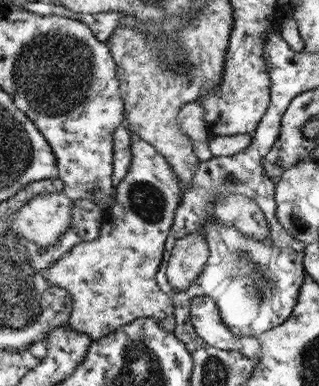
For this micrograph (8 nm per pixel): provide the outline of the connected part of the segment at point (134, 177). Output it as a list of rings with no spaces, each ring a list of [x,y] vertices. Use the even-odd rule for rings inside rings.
[[[127,113],[123,126],[131,133],[133,162],[129,166],[127,176],[119,184],[115,184],[115,202],[109,208],[112,221],[115,222],[113,227],[117,230],[105,230],[105,224],[101,224],[97,239],[77,244],[70,253],[55,262],[55,265],[41,272],[46,276],[48,284],[63,288],[71,294],[73,304],[69,325],[77,331],[87,333],[93,341],[132,323],[137,318],[155,317],[162,320],[174,314],[176,310],[171,297],[160,289],[156,274],[165,262],[163,255],[166,252],[166,244],[176,222],[177,208],[181,204],[183,192],[179,177],[161,152],[129,129]]]

